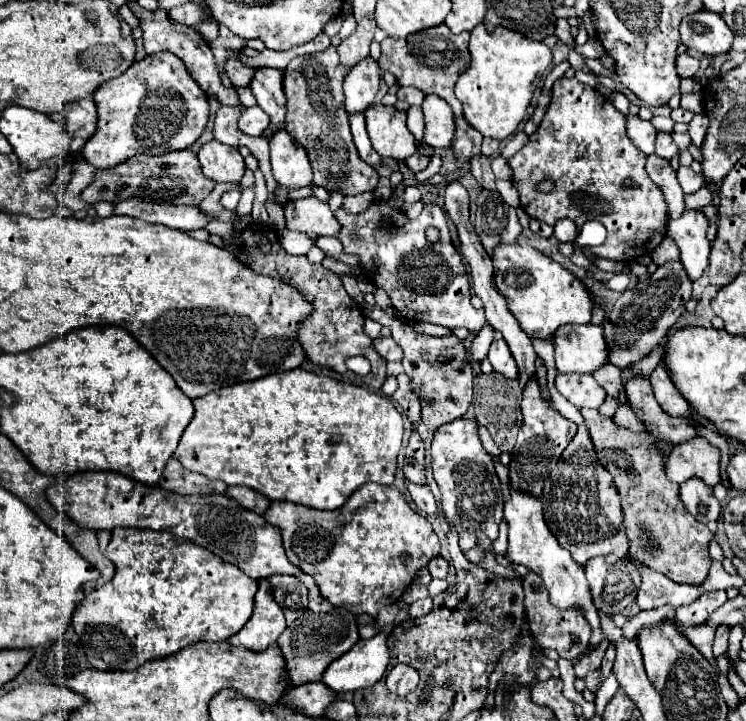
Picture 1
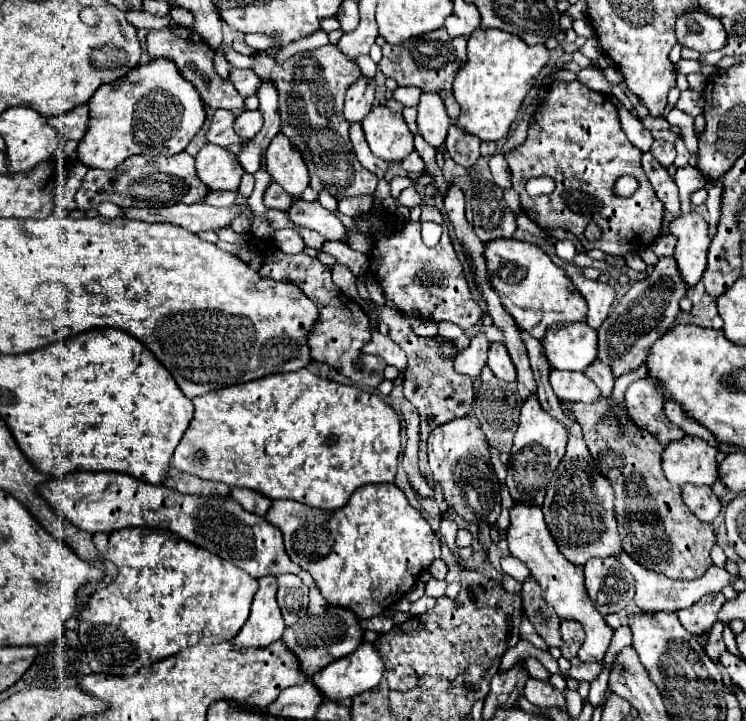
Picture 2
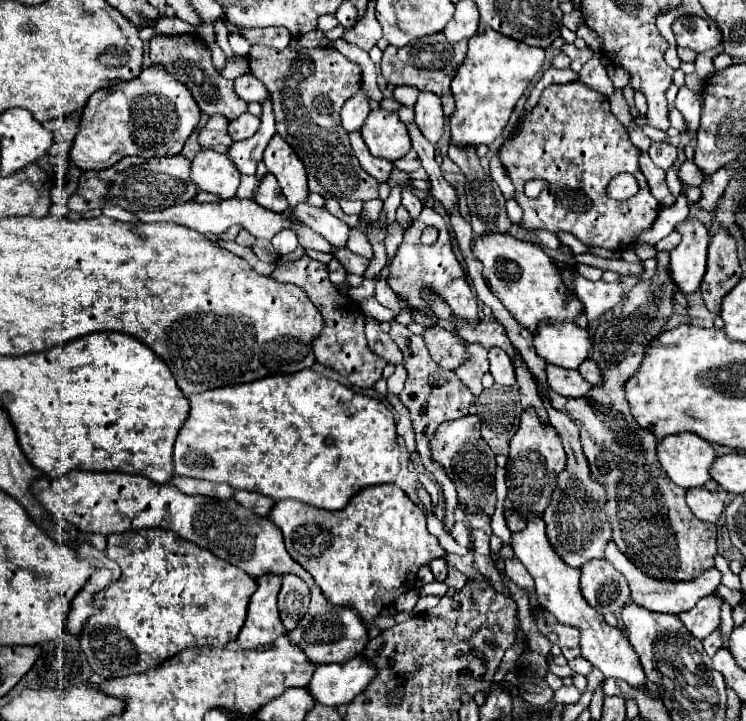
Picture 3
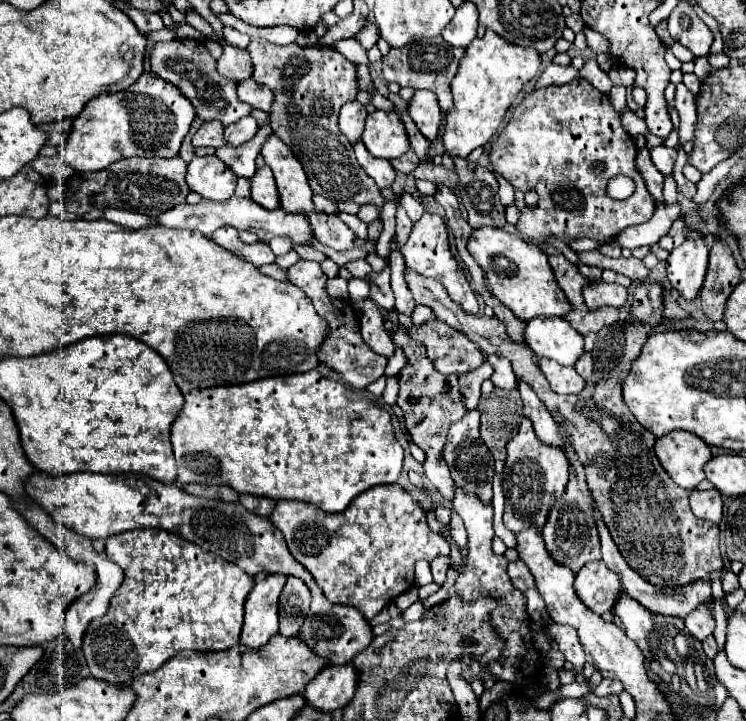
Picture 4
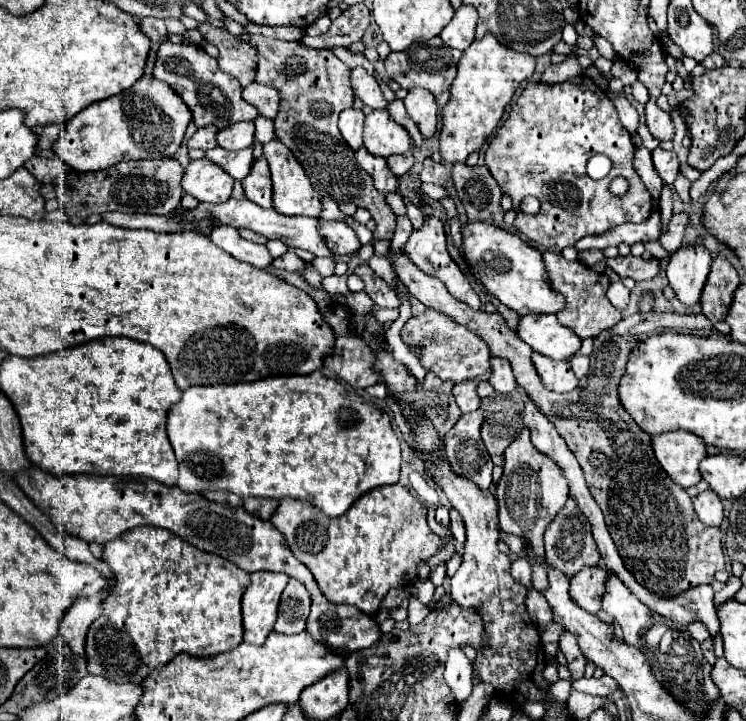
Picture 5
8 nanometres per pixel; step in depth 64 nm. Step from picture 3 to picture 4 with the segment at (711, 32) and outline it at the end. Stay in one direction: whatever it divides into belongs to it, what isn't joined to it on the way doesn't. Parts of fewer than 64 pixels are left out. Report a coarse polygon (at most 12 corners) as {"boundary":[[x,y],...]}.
{"boundary":[[678,2],[668,32],[696,58],[708,56],[712,32],[692,6]]}

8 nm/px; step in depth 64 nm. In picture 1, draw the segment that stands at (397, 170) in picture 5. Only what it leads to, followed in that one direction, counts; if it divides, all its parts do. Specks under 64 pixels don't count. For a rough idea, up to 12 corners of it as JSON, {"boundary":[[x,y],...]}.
{"boundary":[[416,152],[406,160],[408,170],[416,172],[428,166],[426,156]]}

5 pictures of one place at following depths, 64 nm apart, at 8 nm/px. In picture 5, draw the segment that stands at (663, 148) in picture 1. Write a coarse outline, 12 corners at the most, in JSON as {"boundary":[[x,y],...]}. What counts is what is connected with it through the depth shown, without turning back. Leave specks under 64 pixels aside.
{"boundary":[[662,148],[652,152],[654,168],[664,184],[680,174],[680,162],[674,150]]}

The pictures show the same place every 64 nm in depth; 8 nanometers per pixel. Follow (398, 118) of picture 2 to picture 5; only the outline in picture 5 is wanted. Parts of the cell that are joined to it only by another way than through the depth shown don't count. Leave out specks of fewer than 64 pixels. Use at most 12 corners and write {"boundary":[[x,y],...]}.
{"boundary":[[386,110],[364,120],[364,148],[388,158],[410,150],[410,136]]}

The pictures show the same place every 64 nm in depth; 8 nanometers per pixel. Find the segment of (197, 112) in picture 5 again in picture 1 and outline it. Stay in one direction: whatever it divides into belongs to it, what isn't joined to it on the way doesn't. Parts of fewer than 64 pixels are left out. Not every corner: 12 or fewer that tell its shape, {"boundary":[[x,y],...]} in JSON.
{"boundary":[[130,4],[146,54],[172,52],[206,96],[238,106],[224,88],[208,42],[166,10]]}

